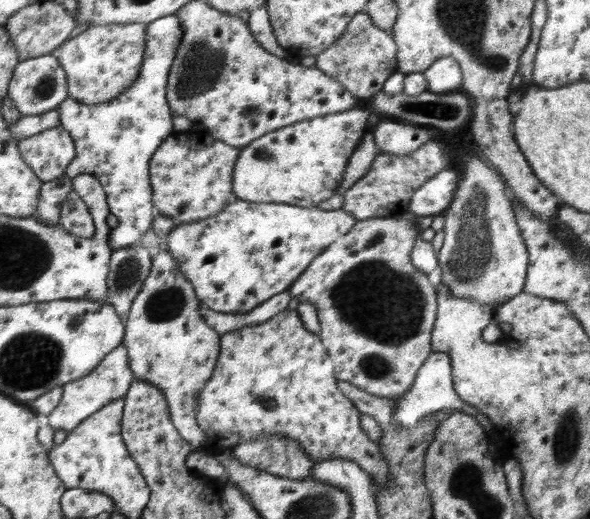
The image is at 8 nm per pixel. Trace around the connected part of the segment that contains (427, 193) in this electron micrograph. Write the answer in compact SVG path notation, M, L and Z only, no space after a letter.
M446 169L422 184L412 196L408 211L417 218L446 212L458 185L458 172Z

